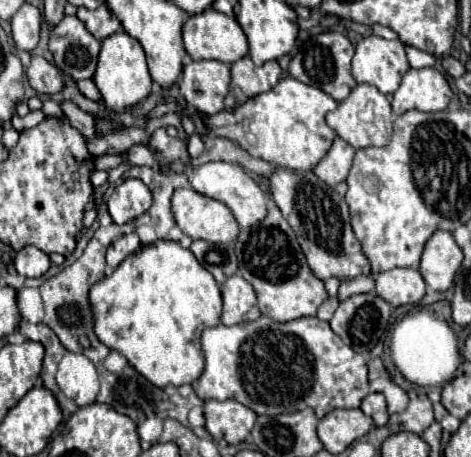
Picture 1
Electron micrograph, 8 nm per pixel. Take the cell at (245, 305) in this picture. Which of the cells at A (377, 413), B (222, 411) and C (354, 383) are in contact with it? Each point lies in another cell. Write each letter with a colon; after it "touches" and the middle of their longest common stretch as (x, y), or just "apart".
A: apart
B: apart
C: touches (240, 322)

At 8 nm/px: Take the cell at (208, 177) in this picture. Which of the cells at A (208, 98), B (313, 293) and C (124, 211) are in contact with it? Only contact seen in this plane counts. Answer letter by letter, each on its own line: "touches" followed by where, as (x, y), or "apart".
A: apart
B: touches (257, 222)
C: apart

